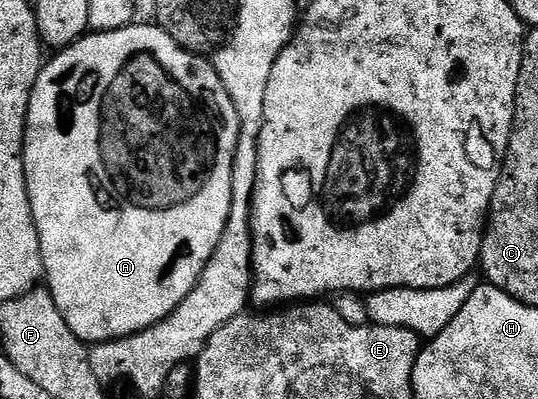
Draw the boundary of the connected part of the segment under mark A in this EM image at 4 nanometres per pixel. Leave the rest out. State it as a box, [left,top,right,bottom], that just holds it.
[23,24,239,344]

